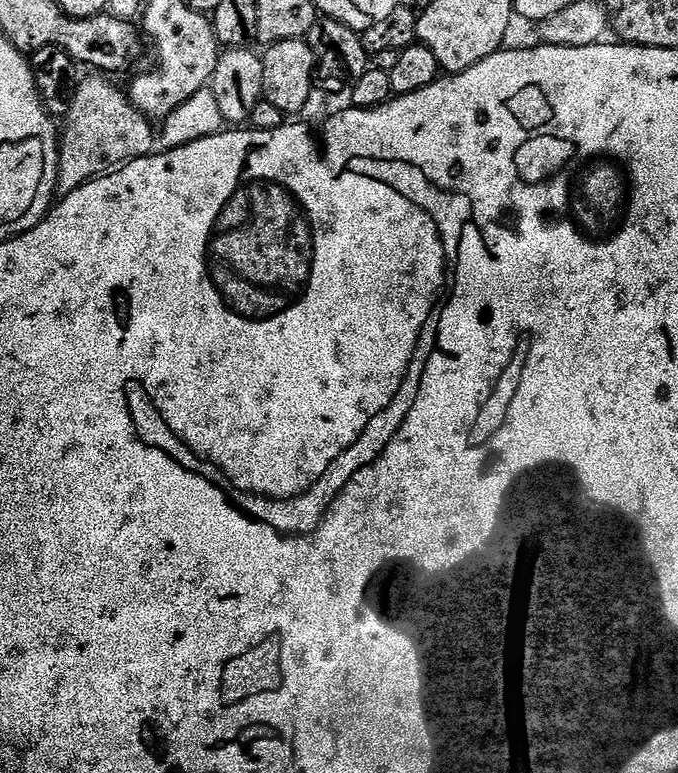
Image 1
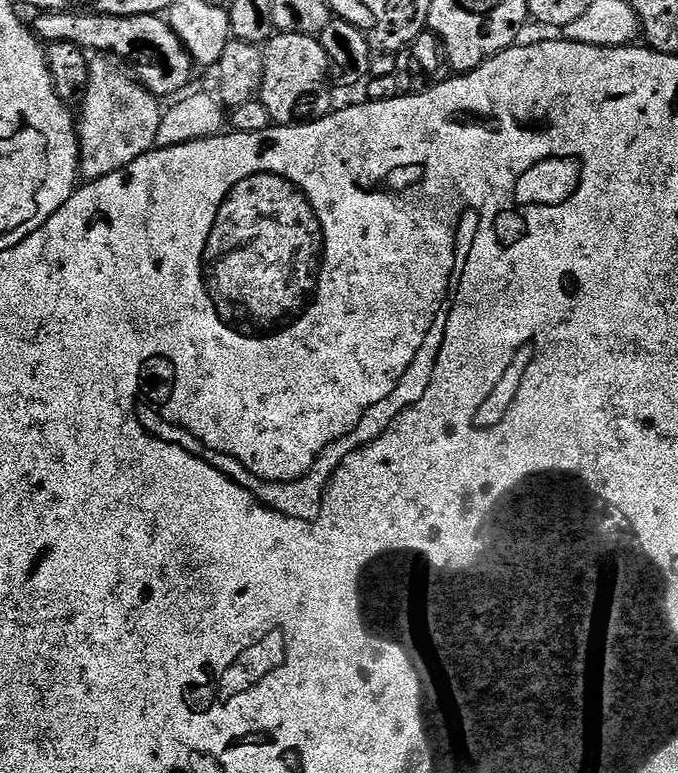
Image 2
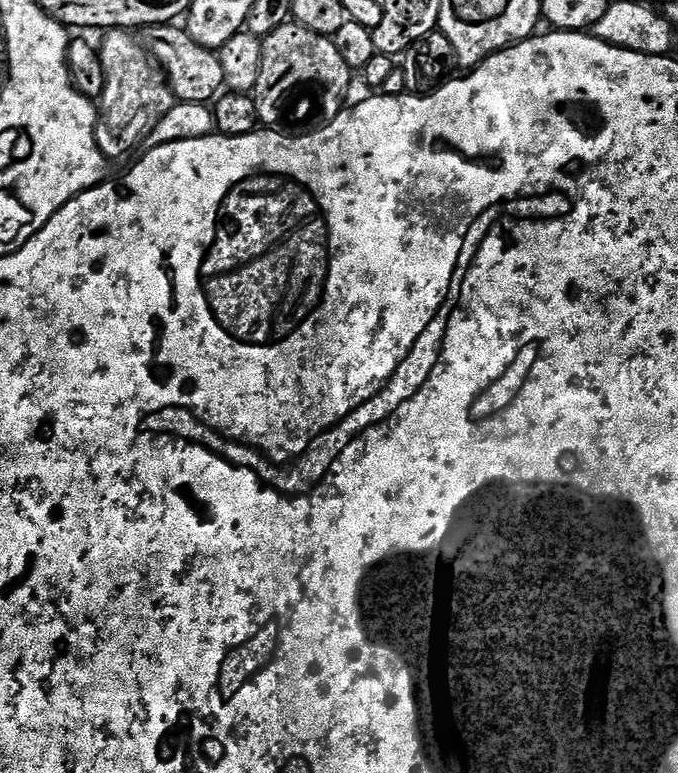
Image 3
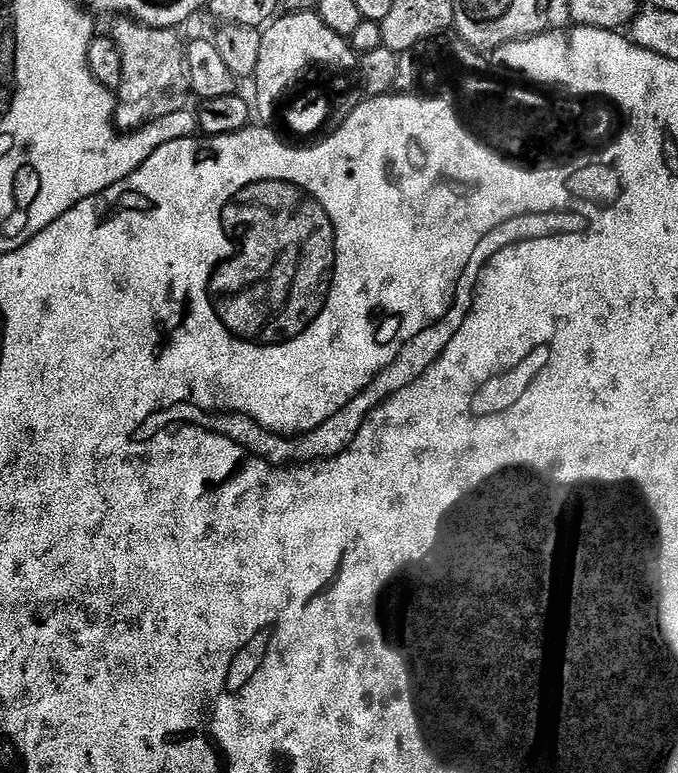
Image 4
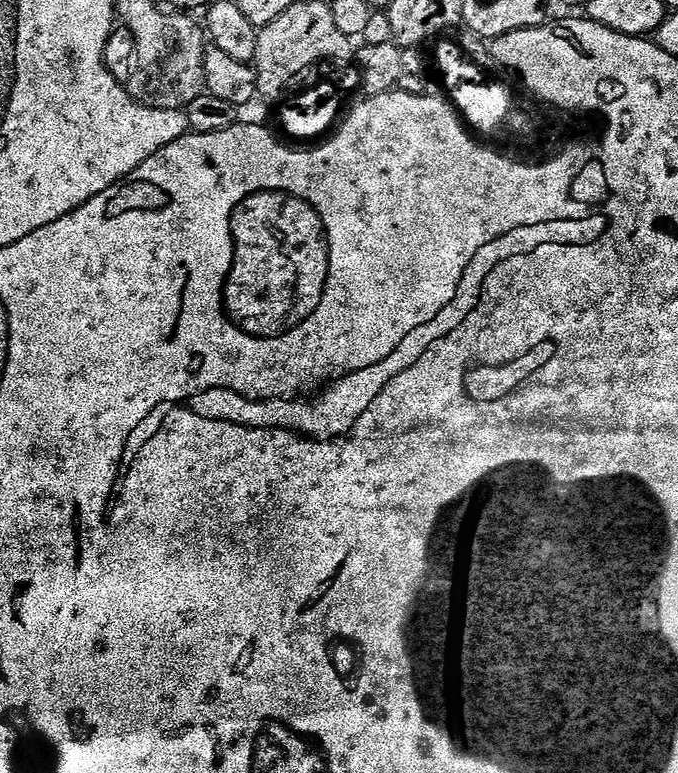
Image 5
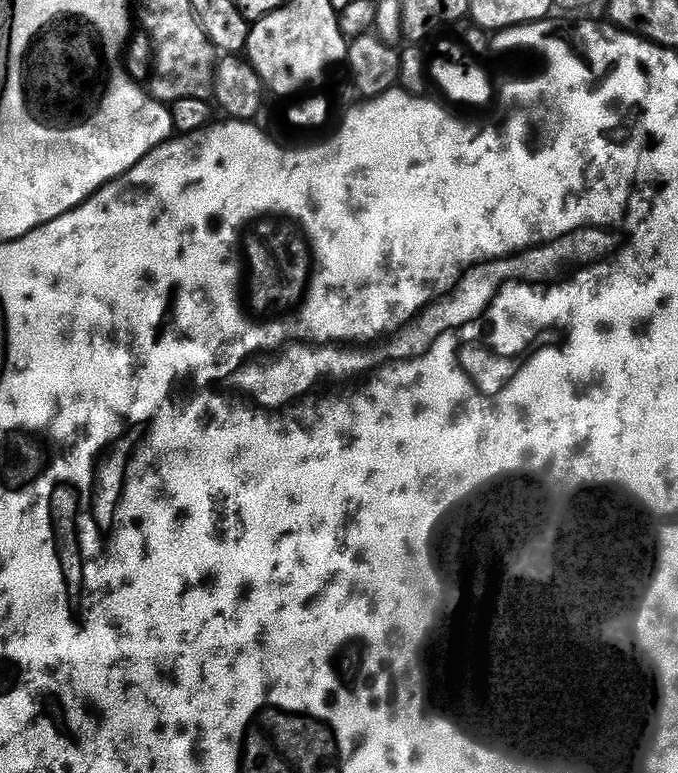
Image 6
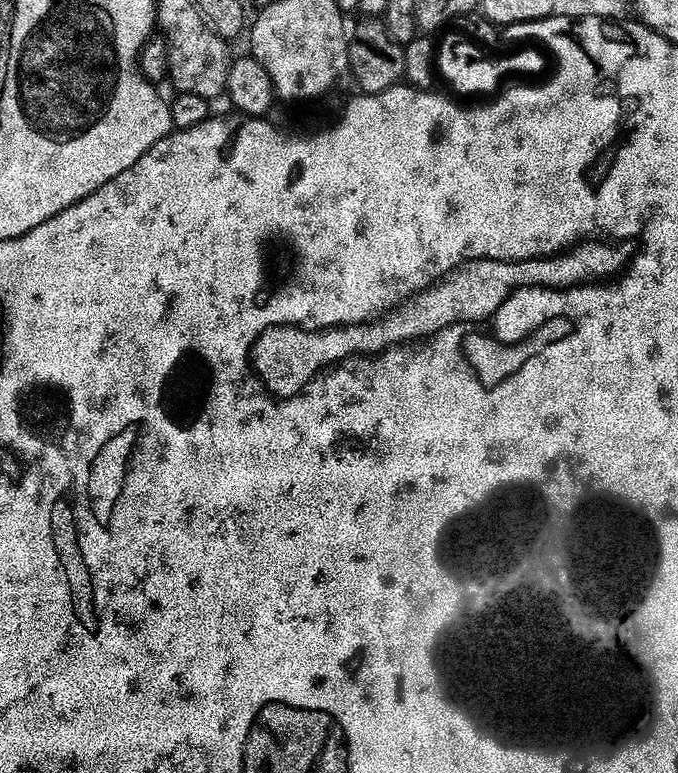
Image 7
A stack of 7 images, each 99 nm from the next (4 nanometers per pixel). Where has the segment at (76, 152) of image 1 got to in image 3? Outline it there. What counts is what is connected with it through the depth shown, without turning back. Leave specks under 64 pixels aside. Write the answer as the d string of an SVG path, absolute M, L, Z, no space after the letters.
M109 28L103 33L104 41L99 41L98 51L104 71L104 93L98 101L98 116L102 128L108 131L112 141L106 144L107 151L120 152L123 148L139 145L158 126L166 114L178 103L164 75L163 67L151 52L136 40L127 28Z

